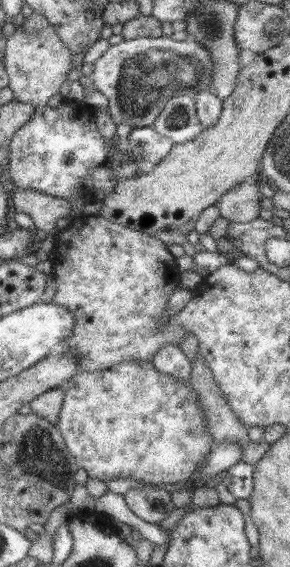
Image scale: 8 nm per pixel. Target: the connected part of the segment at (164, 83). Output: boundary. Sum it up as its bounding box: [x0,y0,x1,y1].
[90,35,213,129]

